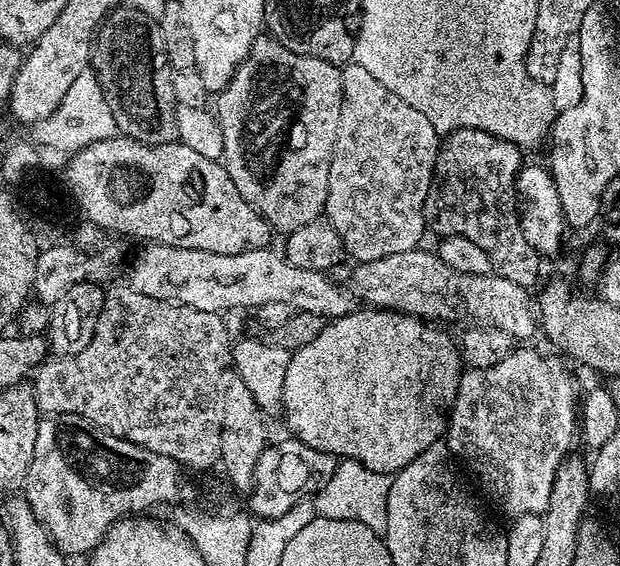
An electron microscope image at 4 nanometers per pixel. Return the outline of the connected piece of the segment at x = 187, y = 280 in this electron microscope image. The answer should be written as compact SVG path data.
M146 243L145 248L133 260L129 268L128 287L139 290L139 294L147 294L147 298L170 300L172 304L191 306L195 310L225 314L228 308L249 308L256 310L259 306L267 306L267 302L287 302L299 312L319 314L328 322L335 318L343 318L355 311L353 295L346 287L336 284L324 272L315 270L299 270L299 266L291 266L280 251L272 252L266 246L259 250L247 250L243 254L211 254L207 250L187 250L179 246Z

